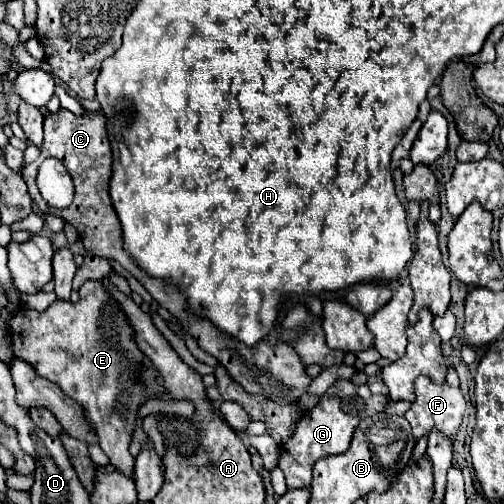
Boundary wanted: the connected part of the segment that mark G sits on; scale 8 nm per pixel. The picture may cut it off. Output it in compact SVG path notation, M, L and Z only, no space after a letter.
M339 379L335 381L325 395L321 395L321 401L307 411L301 421L295 427L293 437L289 443L281 445L281 457L279 457L279 469L285 473L287 487L289 489L299 489L299 487L309 487L313 479L313 465L321 457L329 455L339 455L349 449L351 437L355 427L363 417L371 417L375 413L385 411L387 407L387 397L385 395L373 395L367 385L353 385L351 381Z

